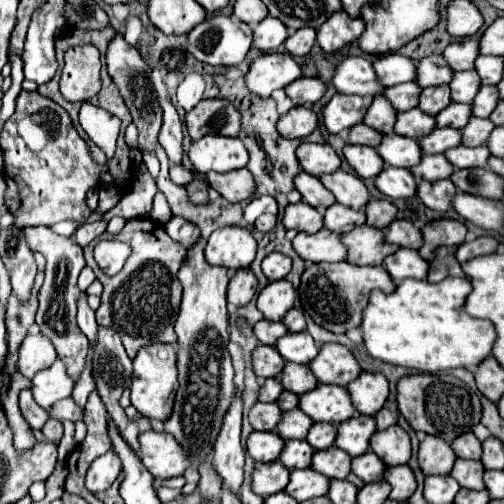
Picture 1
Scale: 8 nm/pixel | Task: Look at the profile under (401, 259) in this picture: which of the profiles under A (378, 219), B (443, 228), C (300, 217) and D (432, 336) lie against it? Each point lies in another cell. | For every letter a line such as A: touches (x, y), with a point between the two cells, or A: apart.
A: apart
B: touches (421, 256)
C: apart
D: touches (410, 278)

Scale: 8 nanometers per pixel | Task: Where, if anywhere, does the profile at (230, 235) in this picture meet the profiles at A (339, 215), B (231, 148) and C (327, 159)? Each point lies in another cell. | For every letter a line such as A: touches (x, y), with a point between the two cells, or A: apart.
A: apart
B: apart
C: apart

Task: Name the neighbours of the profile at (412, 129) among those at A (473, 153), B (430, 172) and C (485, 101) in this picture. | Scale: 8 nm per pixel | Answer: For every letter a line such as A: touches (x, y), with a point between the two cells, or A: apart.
A: apart
B: apart
C: apart

